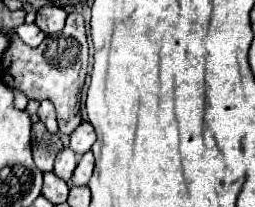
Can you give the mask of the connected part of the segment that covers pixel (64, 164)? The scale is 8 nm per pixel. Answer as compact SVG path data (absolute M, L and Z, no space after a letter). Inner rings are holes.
M64 148L64 150L56 156L56 162L54 162L54 174L68 182L68 180L72 178L72 174L74 174L76 164L78 164L78 156L74 154L74 150L72 150L72 148Z

